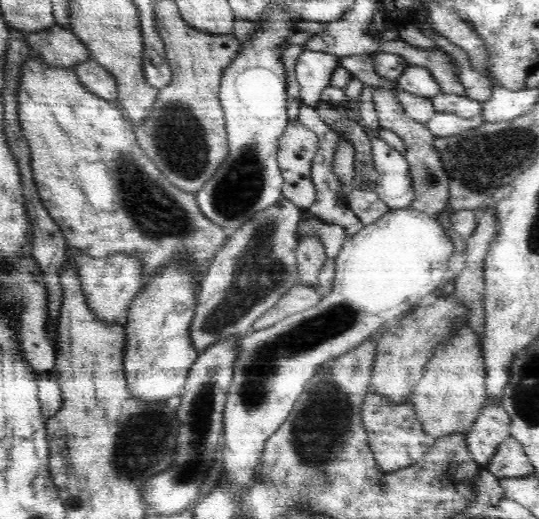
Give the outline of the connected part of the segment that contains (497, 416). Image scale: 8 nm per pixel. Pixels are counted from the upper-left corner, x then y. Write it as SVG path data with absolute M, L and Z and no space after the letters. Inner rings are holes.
M487 398L472 428L467 432L467 443L474 460L485 468L496 448L511 436L511 420L500 400Z

